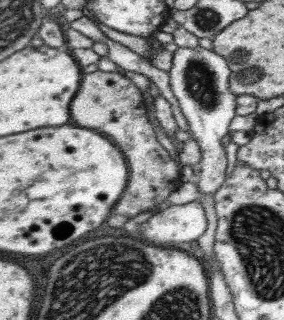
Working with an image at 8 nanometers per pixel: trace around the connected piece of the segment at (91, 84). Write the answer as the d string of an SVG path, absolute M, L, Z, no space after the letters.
M98 69L81 75L79 88L69 104L71 120L81 128L91 128L111 138L125 159L128 179L125 190L112 206L111 215L123 214L134 218L140 213L160 208L169 193L180 183L178 164L156 140L153 127L146 117L144 100L137 86L116 72Z

